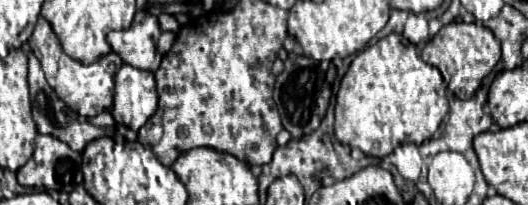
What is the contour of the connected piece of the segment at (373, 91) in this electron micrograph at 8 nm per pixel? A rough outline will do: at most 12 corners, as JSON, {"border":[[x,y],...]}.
{"border":[[401,34],[353,58],[334,137],[385,158],[449,112],[447,84]]}

